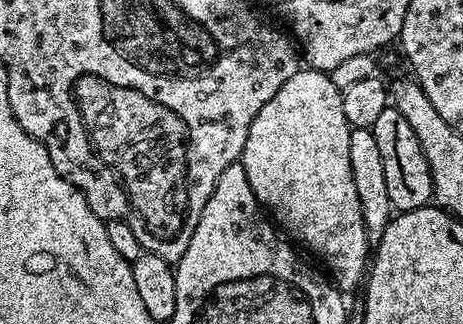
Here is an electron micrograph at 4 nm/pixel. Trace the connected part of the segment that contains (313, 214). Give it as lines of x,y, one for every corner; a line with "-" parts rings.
311,69
297,71
294,77
290,77
290,81
286,81
286,85
282,85
282,89
278,89
278,93
274,93
274,97
270,97
270,101
266,101
266,105
262,105
258,117
254,117
254,125
250,125
250,133
246,137
242,162
246,169
246,177
250,181
250,189
254,189
256,200
260,203
261,208
266,209
267,214
279,224
283,234
289,240
295,241
297,244
304,243
306,250
313,251
328,266
329,272
327,271
327,274
330,276
331,282
341,292
349,293
348,291
354,290
359,283
361,286
365,282
366,272
370,267
370,244
362,215
362,205
358,201
358,189
354,189
354,173
350,169
350,133
352,128
346,121
346,113
342,113
340,92
341,90
334,85
334,81
331,80
328,73

